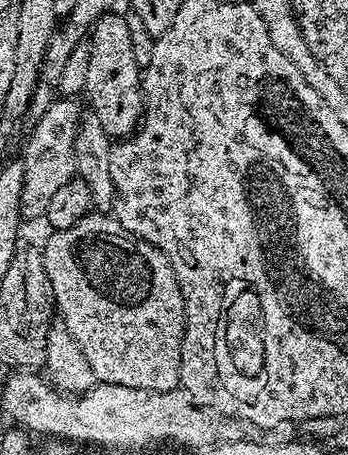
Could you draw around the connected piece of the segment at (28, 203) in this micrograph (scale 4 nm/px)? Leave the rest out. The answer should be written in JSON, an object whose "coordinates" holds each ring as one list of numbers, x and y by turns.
{"coordinates":[[62,97,57,100,38,120,34,123,34,128,30,131,30,136,26,139,26,148,22,151,20,162,22,165,22,188,18,191,18,209,23,220,39,219,45,216,48,205,52,202,52,197,62,188,68,185,68,181,75,178,74,170,74,132,76,130,76,120,79,118,77,102,69,98]]}

